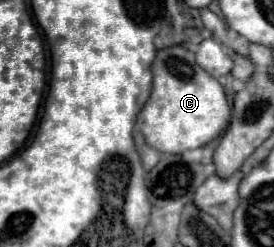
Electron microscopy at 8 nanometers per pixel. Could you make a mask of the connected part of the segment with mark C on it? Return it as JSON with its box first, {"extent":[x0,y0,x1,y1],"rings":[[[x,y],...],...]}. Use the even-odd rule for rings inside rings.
{"extent":[137,44,231,154],"rings":[[[179,44],[159,50],[151,64],[151,72],[153,90],[137,116],[137,130],[155,150],[165,154],[183,154],[209,144],[227,128],[231,108],[223,86],[197,66],[193,50]]]}

